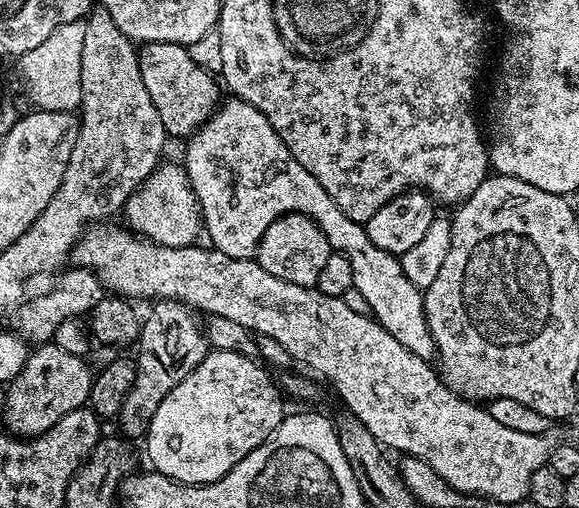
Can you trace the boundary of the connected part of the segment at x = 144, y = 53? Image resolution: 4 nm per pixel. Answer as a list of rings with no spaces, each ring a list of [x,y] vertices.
[[[148,42],[137,50],[141,80],[145,80],[149,100],[153,100],[153,108],[157,108],[157,116],[161,116],[161,124],[172,139],[190,138],[210,120],[221,101],[221,86],[216,75],[211,75],[197,59],[191,58],[191,52],[175,42]]]

